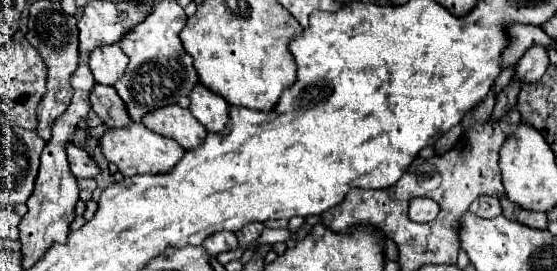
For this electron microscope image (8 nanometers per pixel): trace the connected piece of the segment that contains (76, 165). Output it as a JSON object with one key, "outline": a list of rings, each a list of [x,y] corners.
{"outline":[[[69,144],[67,146],[67,156],[69,156],[71,172],[77,178],[97,178],[101,174],[99,164],[83,148],[79,148],[75,144]]]}

